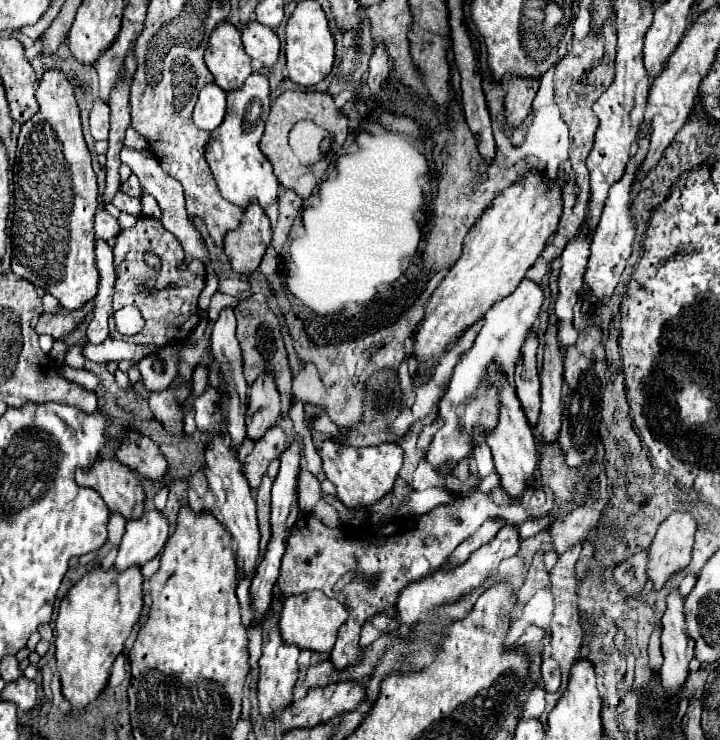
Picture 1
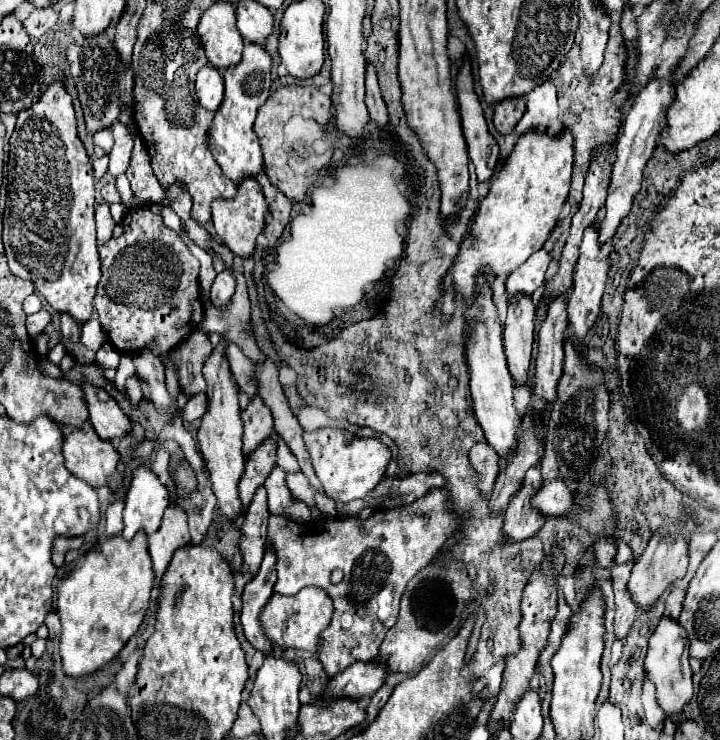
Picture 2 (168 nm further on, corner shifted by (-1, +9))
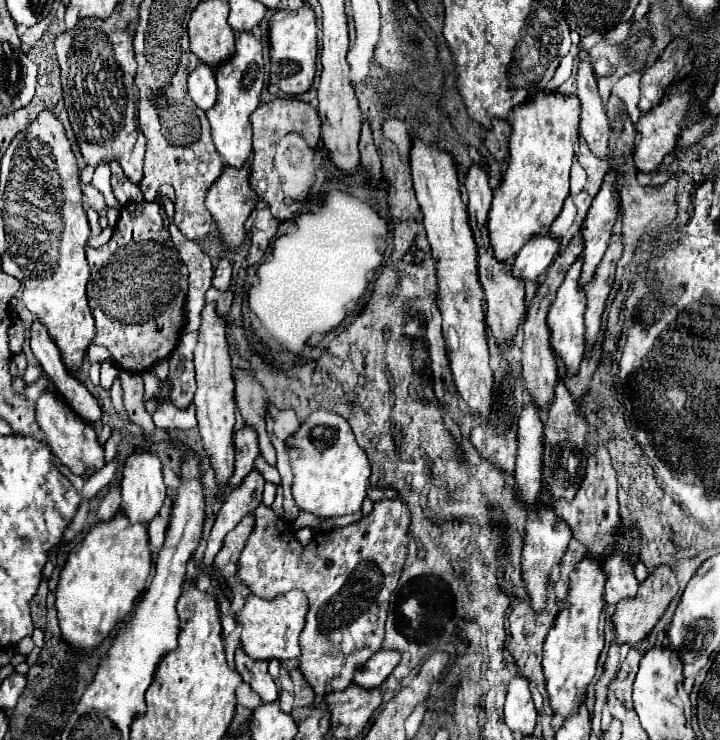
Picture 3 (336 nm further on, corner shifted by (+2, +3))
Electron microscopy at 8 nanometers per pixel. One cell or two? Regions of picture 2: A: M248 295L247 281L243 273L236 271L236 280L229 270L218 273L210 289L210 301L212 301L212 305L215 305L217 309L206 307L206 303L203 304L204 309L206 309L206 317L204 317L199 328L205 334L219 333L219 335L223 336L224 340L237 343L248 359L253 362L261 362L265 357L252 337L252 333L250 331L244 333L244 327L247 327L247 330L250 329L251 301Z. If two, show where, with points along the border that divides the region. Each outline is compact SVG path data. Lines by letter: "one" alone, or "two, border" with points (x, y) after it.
A: two, border (236, 280), (230, 303), (222, 308), (217, 308)

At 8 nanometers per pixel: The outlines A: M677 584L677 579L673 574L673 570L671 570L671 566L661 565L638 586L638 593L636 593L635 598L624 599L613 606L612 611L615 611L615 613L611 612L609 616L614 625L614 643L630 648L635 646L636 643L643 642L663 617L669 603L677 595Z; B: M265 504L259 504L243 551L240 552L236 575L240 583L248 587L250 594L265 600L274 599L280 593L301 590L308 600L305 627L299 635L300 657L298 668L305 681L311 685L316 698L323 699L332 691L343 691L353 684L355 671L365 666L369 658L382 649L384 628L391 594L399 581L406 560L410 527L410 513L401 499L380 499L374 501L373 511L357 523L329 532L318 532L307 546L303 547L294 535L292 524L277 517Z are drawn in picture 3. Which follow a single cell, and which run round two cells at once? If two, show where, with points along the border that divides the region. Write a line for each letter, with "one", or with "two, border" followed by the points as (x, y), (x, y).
A: one
B: one

